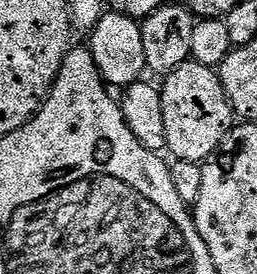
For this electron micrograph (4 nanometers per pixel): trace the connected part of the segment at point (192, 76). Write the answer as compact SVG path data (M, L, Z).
M190 61L169 72L163 79L161 100L163 126L167 128L165 145L173 159L204 163L215 149L219 149L225 134L234 126L233 106L225 95L220 74L207 65Z

